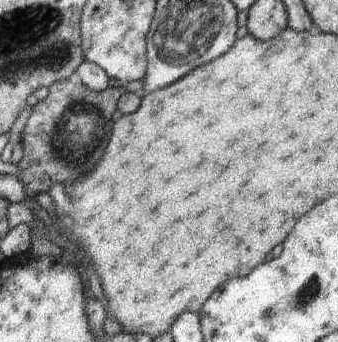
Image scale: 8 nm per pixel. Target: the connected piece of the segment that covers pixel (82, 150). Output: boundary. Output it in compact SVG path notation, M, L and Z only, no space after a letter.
M69 80L49 86L48 96L33 106L21 133L23 157L17 164L20 176L16 178L24 184L25 193L30 198L50 192L54 183L70 184L98 164L108 144L112 114L116 112L117 102L124 92L124 85L93 91L85 84L74 84Z

